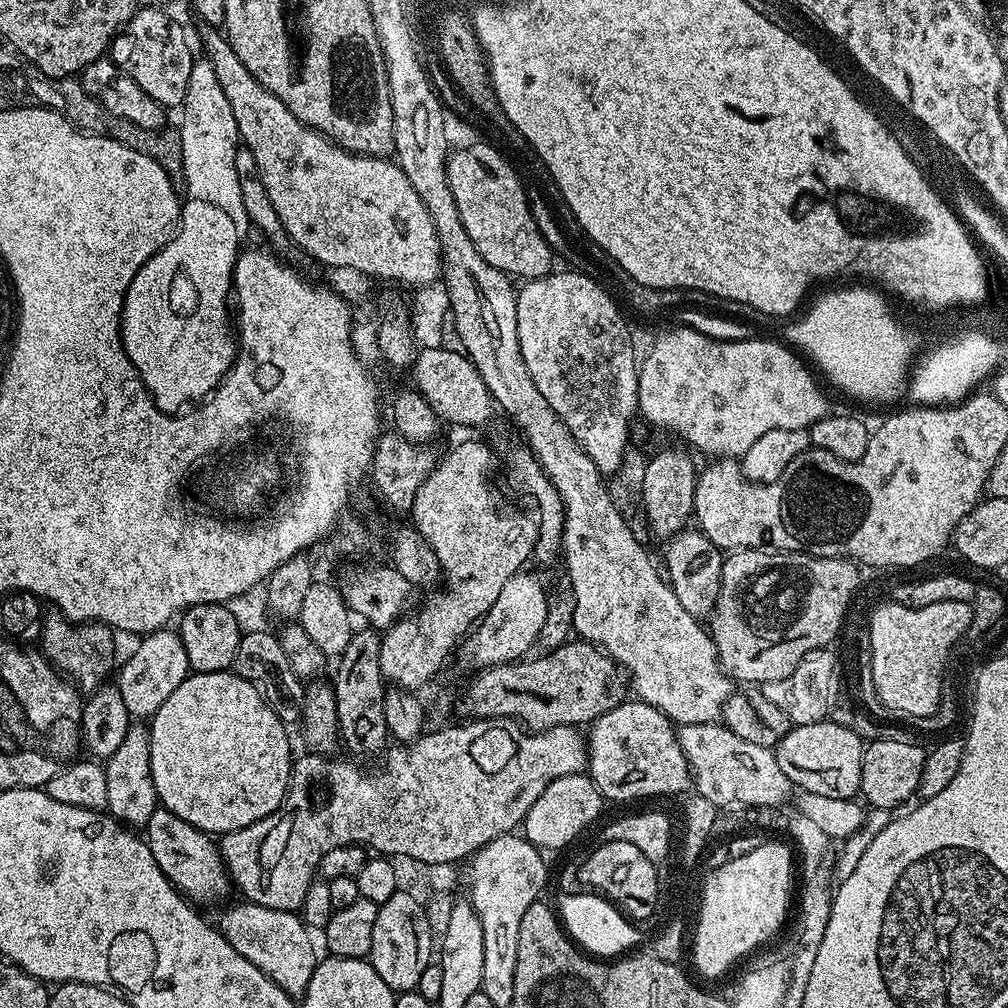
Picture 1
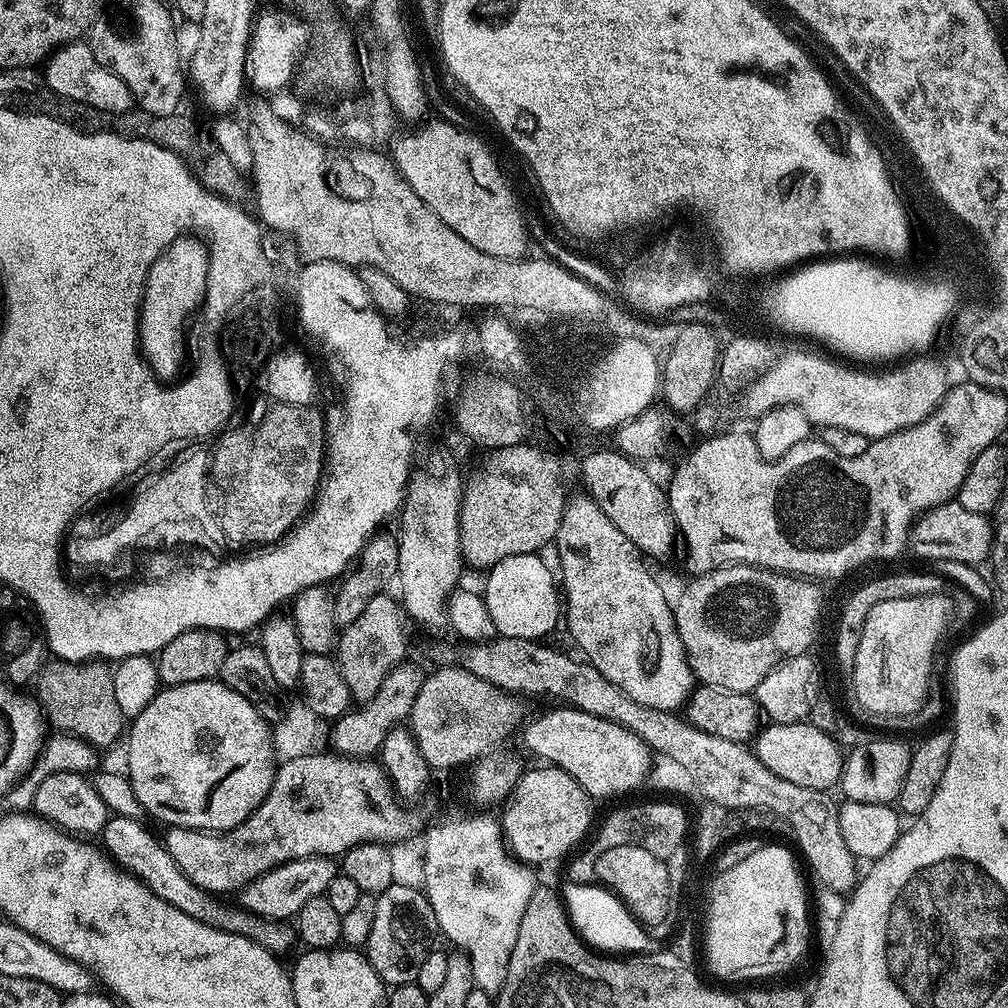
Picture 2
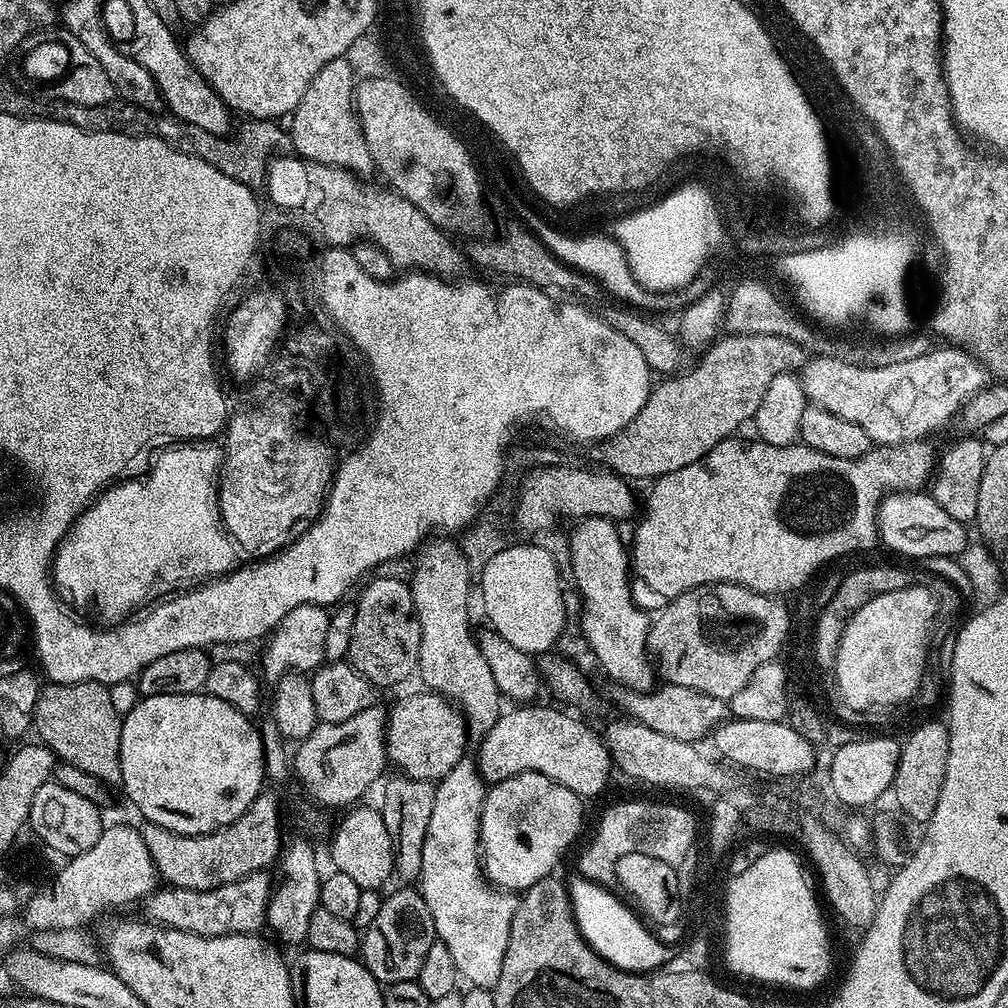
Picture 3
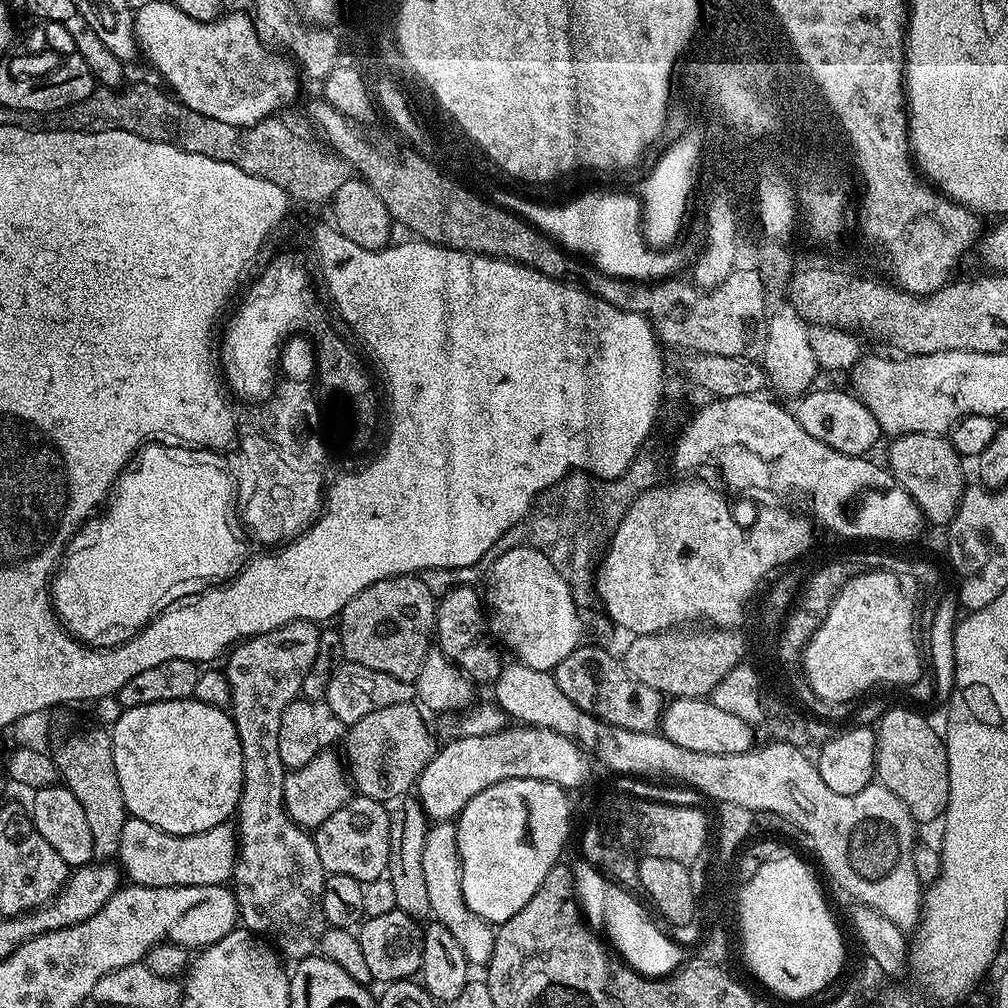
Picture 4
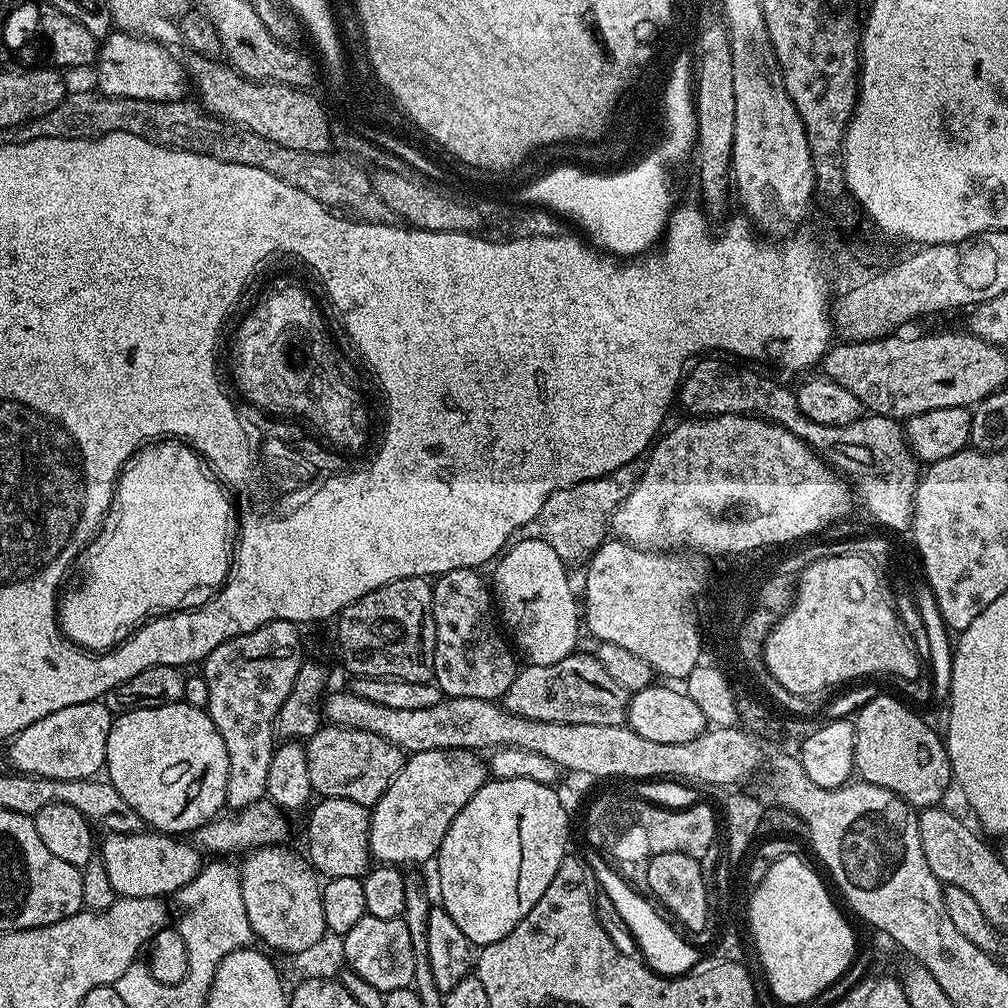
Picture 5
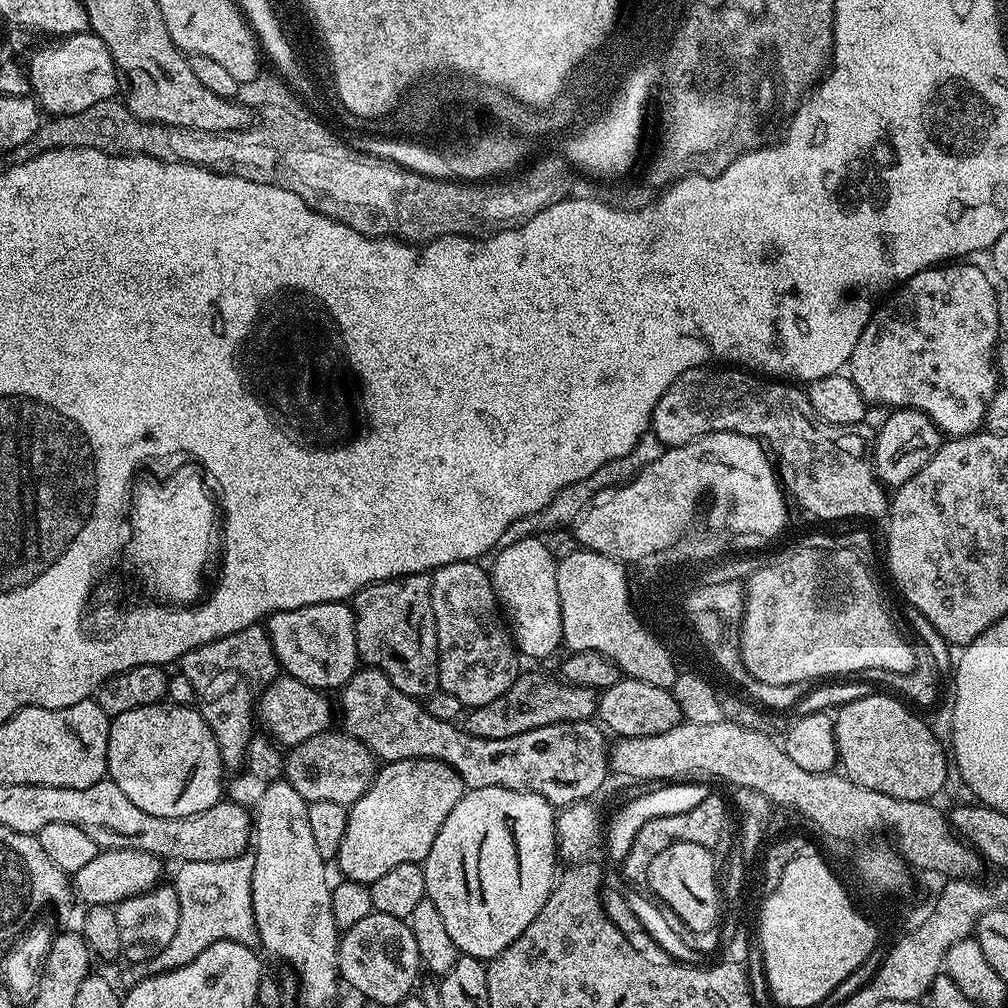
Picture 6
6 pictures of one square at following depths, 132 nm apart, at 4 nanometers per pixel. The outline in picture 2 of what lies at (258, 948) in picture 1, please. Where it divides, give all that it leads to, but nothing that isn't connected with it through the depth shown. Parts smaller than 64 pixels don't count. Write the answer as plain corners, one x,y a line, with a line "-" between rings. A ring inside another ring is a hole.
113,815
106,822
102,839
104,839
103,847
108,854
125,871
137,876
150,891
158,894
158,898
162,898
162,902
170,902
170,906
182,910
182,914
190,914
190,918
198,918
198,922
211,928
221,928
223,932
244,936
273,954
288,952
292,948
292,943
297,943
297,933
291,923
283,920
267,920
265,916
256,916
235,903
223,904
220,901
223,899
219,895
202,890
202,886
194,886
194,882
190,882
190,878
186,878
182,870
178,870
178,862
170,858
161,837
150,832
139,819
128,815

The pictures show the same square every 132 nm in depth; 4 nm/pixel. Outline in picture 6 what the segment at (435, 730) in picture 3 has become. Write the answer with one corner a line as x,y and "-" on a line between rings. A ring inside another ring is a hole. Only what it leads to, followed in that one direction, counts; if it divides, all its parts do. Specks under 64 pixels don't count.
329,730
314,738
306,738
287,753
284,776
309,802
334,802
351,806
366,794
378,771
378,760
362,742
344,730

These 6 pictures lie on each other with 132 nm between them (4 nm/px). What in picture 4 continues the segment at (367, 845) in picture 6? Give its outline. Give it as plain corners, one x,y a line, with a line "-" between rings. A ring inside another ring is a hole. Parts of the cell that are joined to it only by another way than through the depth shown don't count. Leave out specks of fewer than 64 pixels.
514,726
494,734
457,736
449,741
445,748
444,745
437,747
434,758
430,758
426,770
422,770
414,789
415,799
432,822
455,821
470,798
503,780
534,778
573,790
588,776
589,757
585,749
571,737
554,730

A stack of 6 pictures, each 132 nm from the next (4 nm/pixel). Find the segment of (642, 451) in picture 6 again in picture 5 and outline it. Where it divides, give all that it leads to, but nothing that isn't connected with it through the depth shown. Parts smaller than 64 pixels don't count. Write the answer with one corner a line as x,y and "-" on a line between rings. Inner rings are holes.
639,459
622,464
618,470
607,473
593,480
580,480
569,488
558,488
546,498
542,510
526,522
514,534
508,536
509,545
527,540
541,540
551,546
554,554
564,560
565,565
587,565
592,556
599,550
610,532
610,521
614,509
627,498
630,490
638,486
644,473
643,463

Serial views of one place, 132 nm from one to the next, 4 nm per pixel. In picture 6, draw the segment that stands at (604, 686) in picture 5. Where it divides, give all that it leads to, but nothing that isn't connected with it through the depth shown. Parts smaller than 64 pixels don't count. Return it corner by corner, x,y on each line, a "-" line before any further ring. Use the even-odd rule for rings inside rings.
543,671
520,674
508,690
492,702
477,704
463,717
462,727
465,732
478,738
510,738
521,736
530,730
538,730
542,726
550,726
558,722
578,722
579,720
592,720
598,712
598,696
593,689
583,688
577,684
568,684
564,680

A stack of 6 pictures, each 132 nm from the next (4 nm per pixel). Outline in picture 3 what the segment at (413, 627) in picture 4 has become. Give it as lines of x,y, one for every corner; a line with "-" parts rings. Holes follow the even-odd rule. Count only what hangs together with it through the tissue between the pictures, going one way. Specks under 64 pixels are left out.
380,576
361,590
354,607
354,634
350,634
347,663
380,690
402,683
411,672
413,675
418,668
420,627
411,587
396,576

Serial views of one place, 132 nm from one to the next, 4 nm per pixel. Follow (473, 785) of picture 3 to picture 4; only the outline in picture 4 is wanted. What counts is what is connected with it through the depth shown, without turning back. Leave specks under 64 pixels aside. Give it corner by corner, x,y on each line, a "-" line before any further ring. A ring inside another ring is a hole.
436,822
427,829
425,834
425,848
422,850
423,873
426,878
427,897
430,898
431,915
450,934
454,934
458,946
462,946
462,954
466,954
469,965
487,965
488,959
494,954
493,925
488,924
478,914
466,906
462,898
460,885
460,855
456,841
456,825
452,822

